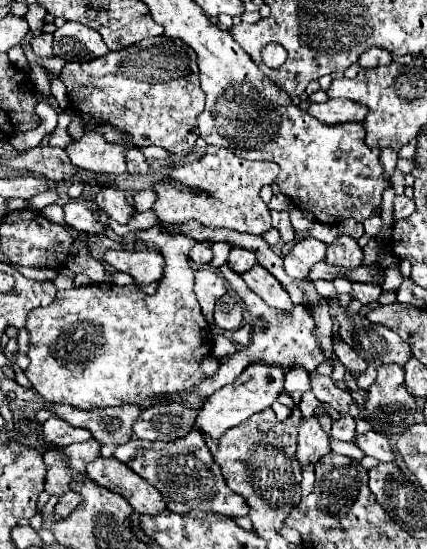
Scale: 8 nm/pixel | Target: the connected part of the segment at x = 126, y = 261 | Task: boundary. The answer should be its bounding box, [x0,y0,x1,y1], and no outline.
[103,249,163,285]

